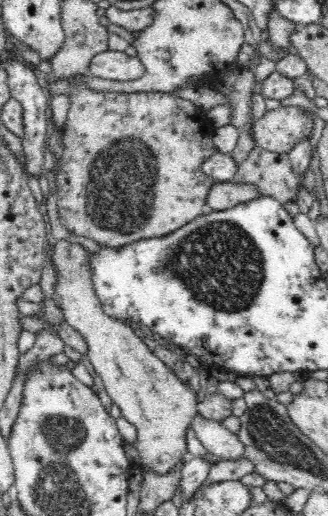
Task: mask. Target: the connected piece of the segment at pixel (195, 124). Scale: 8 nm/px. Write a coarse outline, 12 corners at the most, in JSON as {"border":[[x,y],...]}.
{"border":[[43,78],[86,165],[77,236],[122,247],[207,212],[202,108]]}

